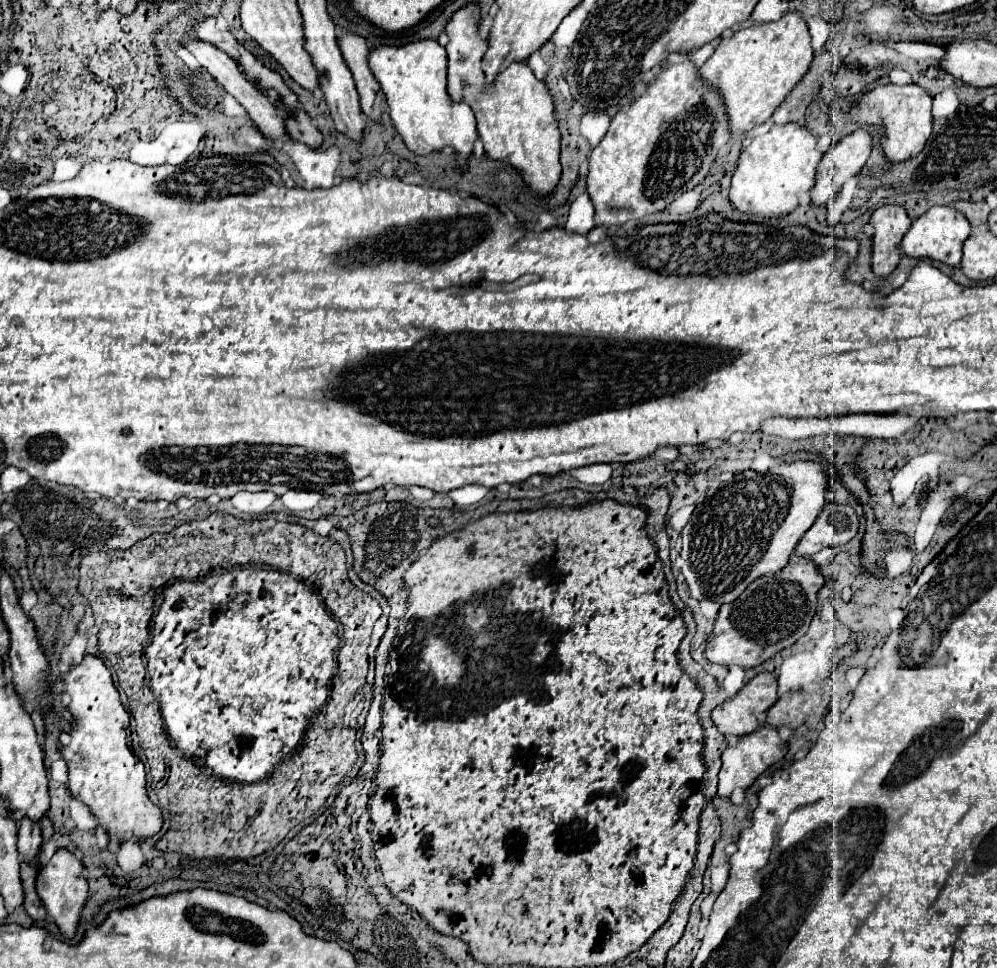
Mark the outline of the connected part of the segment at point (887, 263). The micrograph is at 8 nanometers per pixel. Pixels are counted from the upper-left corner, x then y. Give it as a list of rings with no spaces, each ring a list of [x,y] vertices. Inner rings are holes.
[[[886,204],[872,212],[870,224],[874,228],[872,270],[878,276],[888,276],[900,262],[900,242],[908,232],[912,220],[904,206]]]

